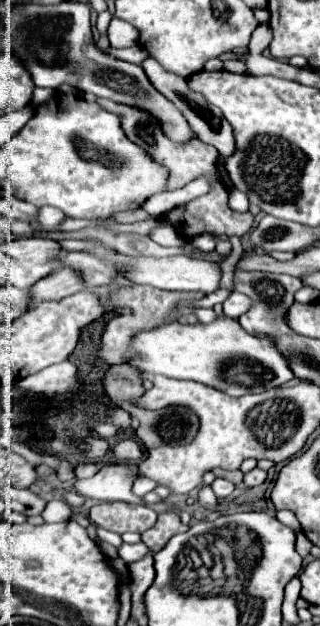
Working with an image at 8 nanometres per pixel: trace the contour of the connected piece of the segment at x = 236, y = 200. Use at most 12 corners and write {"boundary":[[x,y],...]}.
{"boundary":[[230,189],[230,207],[234,211],[248,211],[248,195]]}

